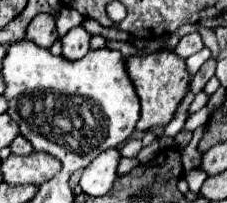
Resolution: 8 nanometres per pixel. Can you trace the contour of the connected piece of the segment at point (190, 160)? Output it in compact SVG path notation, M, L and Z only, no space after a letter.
M199 127L199 129L195 129L195 133L193 133L193 141L181 151L181 165L183 165L183 171L191 171L191 169L195 169L197 165L199 165L199 161L201 161L201 153L195 149L195 145L197 145L197 137L201 137L203 135L203 129L205 127Z

